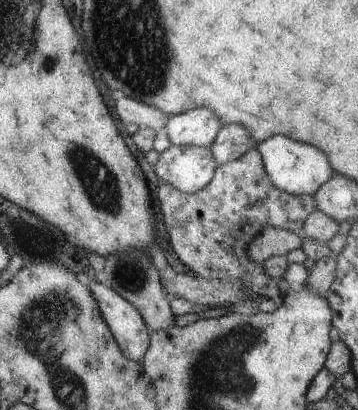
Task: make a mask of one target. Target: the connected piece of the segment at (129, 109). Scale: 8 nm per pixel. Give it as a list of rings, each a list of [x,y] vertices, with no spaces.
[[[119,98],[115,102],[115,112],[125,124],[133,123],[138,127],[149,127],[155,131],[166,123],[165,113],[162,113],[161,110],[157,110],[153,106],[147,108],[145,104],[131,100],[131,98]]]

